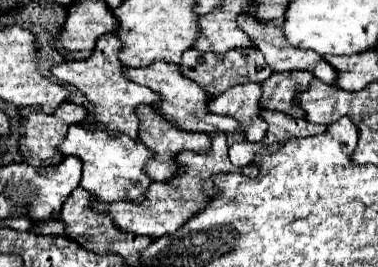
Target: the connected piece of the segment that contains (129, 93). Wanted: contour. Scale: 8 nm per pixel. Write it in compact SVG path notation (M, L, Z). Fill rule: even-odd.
M110 33L110 35L102 37L102 41L98 41L92 57L88 57L84 61L66 61L62 65L52 67L52 73L58 81L76 85L86 95L86 99L94 103L94 107L96 107L94 123L96 125L104 127L106 131L118 131L132 139L138 139L140 121L136 115L136 107L138 105L158 105L162 101L162 97L158 93L154 93L152 89L126 79L126 75L124 75L126 67L120 61L120 51L122 51L122 41L114 33Z

